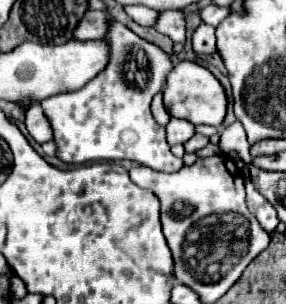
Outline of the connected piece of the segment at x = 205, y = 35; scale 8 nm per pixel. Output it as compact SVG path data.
M198 26L192 36L192 46L196 54L216 54L216 28L214 26Z

